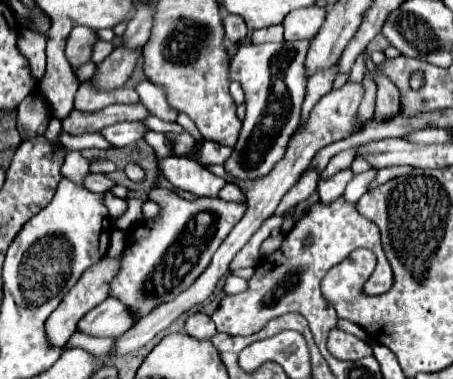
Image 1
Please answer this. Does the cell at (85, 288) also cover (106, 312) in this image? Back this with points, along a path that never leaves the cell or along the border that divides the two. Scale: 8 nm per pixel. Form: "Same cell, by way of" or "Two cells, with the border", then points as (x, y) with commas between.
Two cells, with the border (77, 331), (77, 323), (92, 308), (95, 308), (109, 297)

